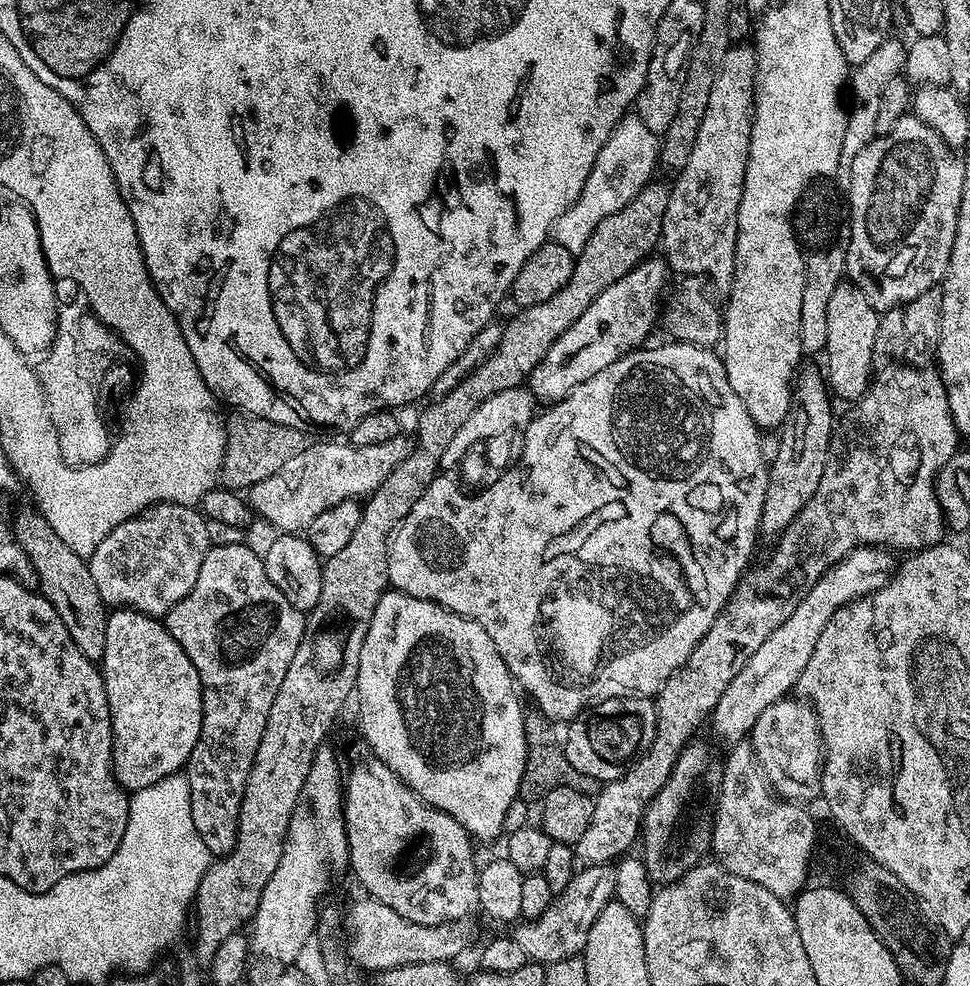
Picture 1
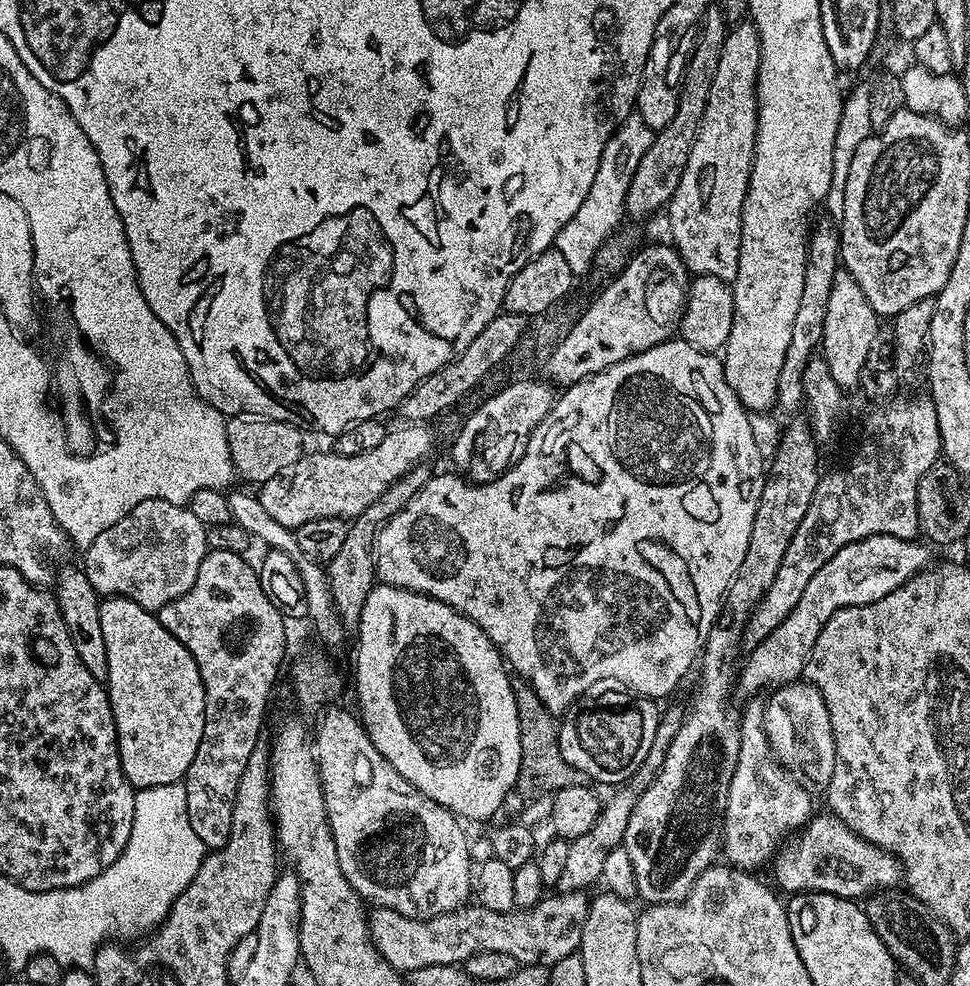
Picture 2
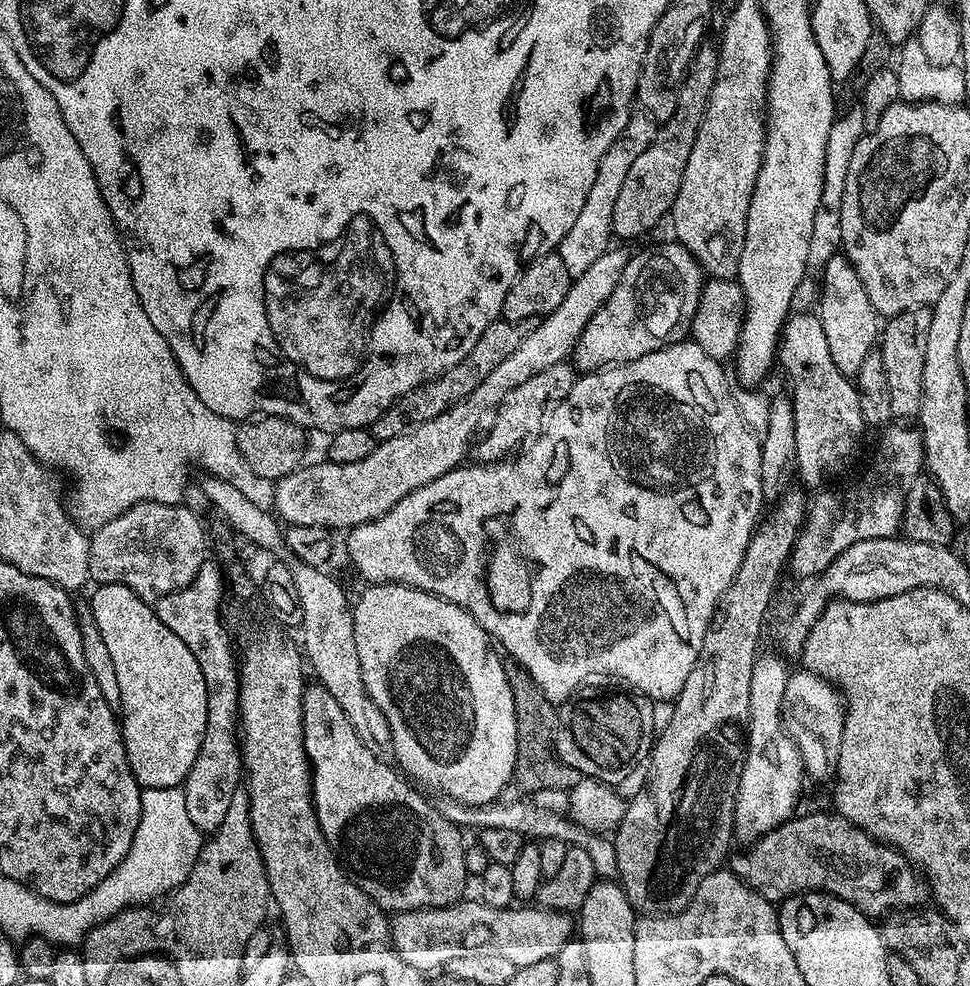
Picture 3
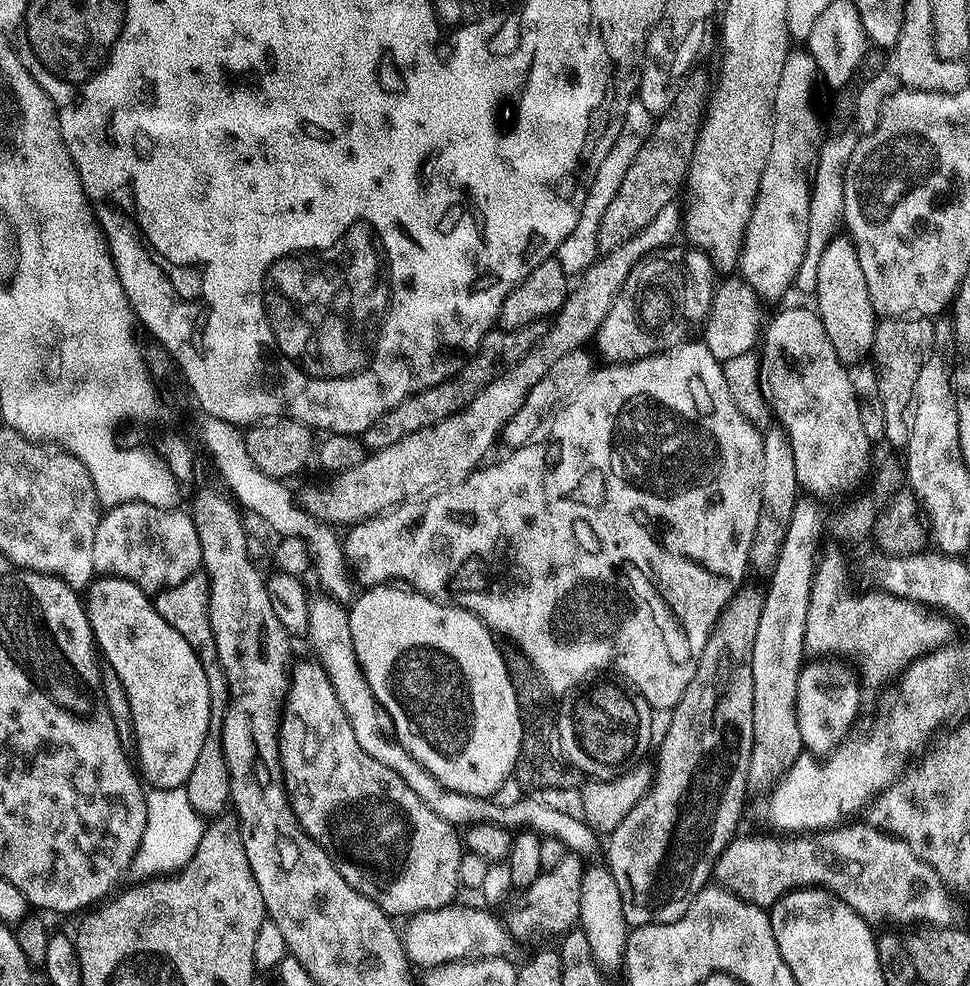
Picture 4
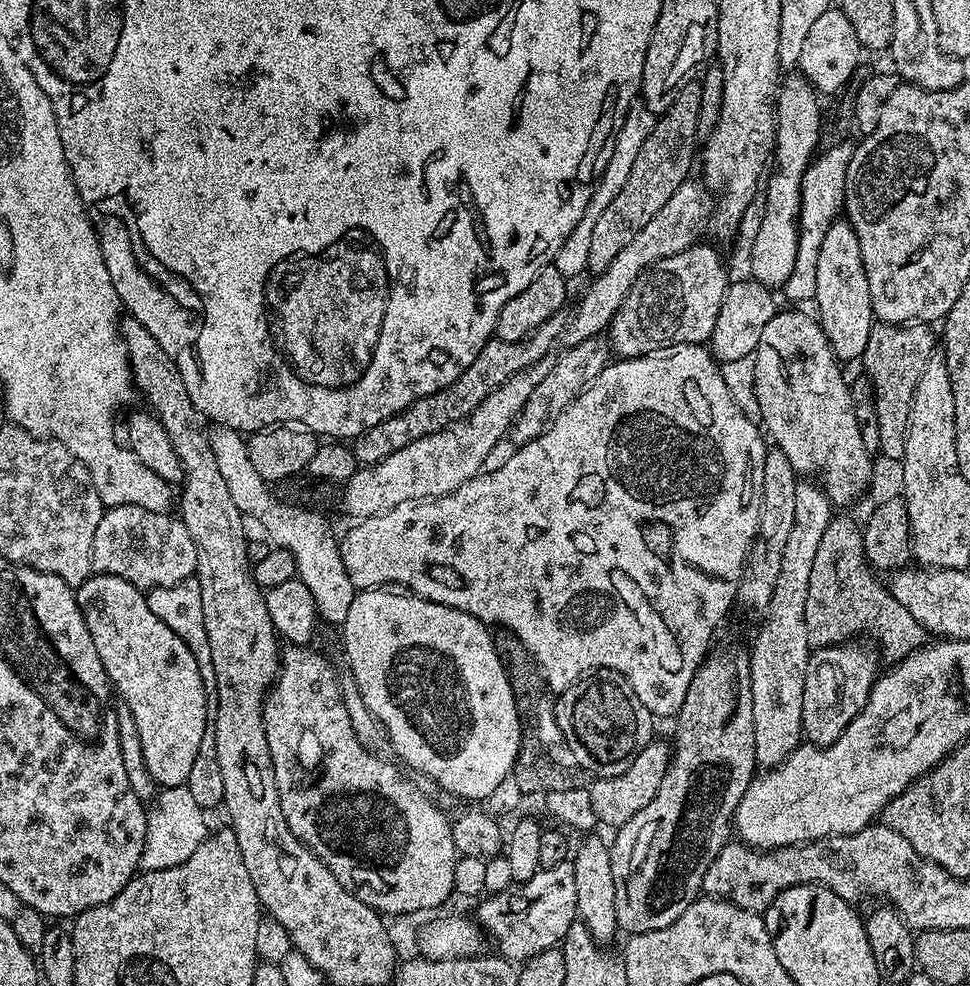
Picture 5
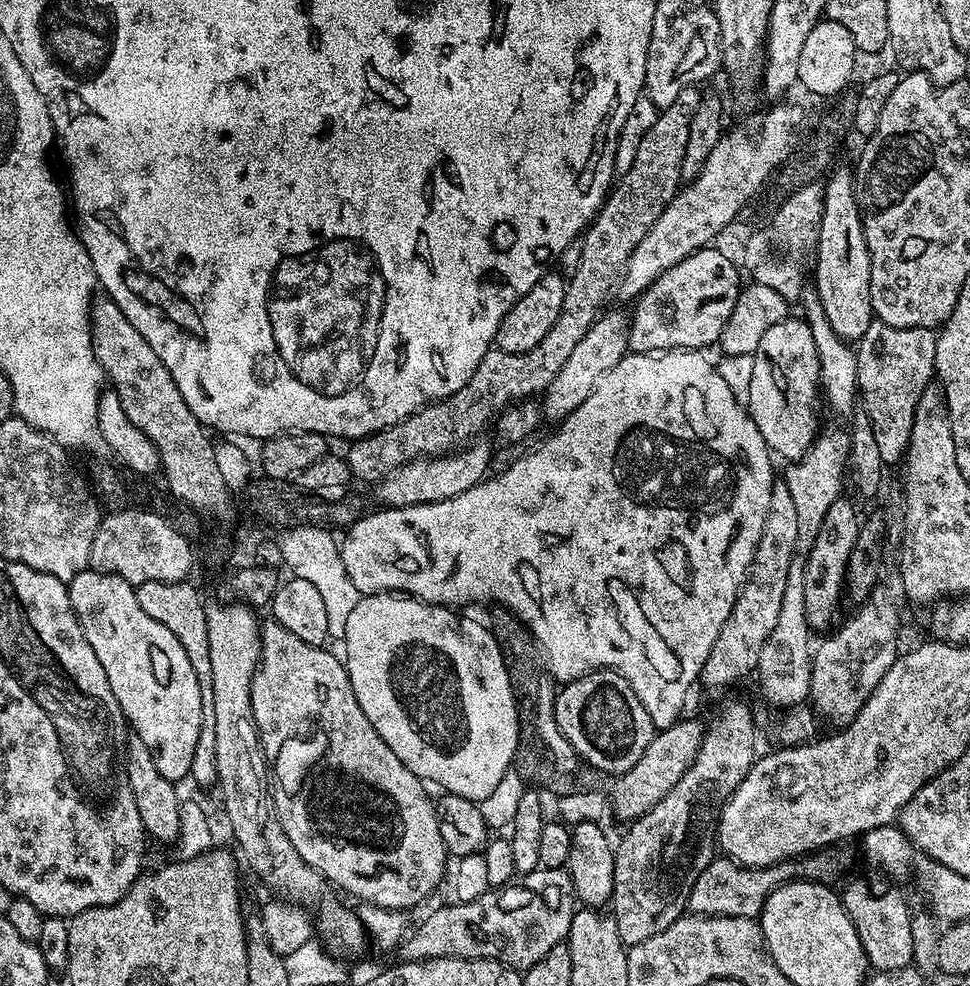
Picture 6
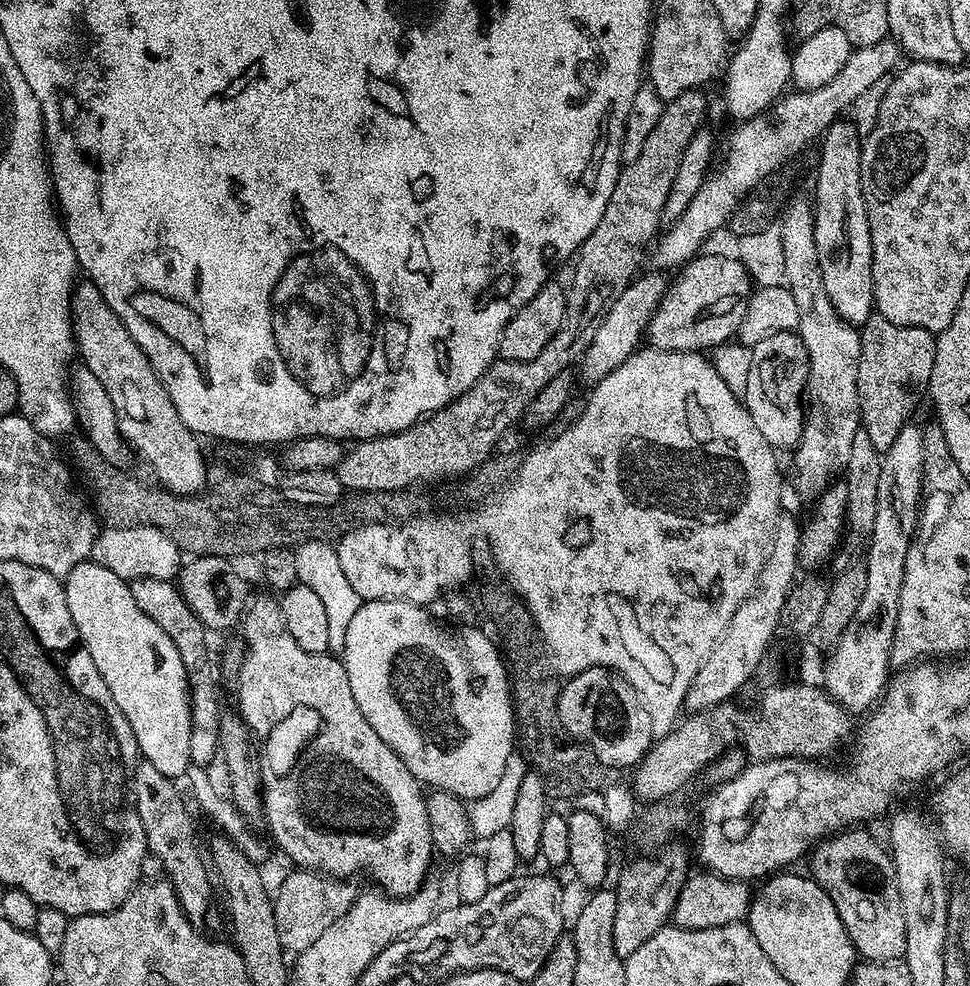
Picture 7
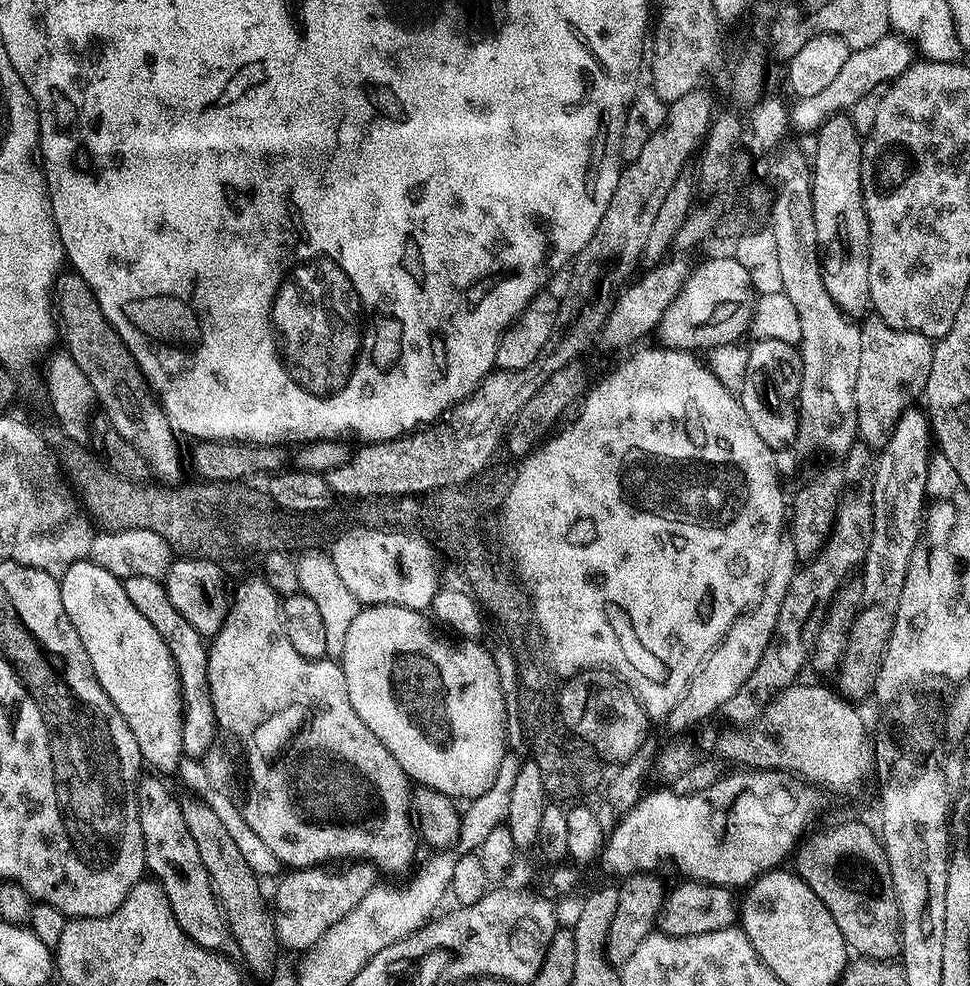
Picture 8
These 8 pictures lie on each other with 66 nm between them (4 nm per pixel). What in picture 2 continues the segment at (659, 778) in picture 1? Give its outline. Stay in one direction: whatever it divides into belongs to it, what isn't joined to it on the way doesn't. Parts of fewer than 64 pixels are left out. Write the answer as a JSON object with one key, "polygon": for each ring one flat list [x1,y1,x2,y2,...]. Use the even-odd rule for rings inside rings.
{"polygon":[[927,395,896,399,889,399,885,408,865,418,860,441,848,465,821,475,814,490,814,502,810,502,810,510,806,510,806,518,802,518,798,530,794,530,794,538,786,549,786,558,782,558,782,566,778,566,774,582,770,582,770,590,766,590,744,625,745,645,755,646,766,639,797,605,810,578,842,547,871,535,893,535,906,540,921,535,916,491,926,470,942,456,938,414],[672,708,669,712,665,711,661,715,660,725,654,734,654,746,650,746,650,754,646,754,646,762,636,773,630,786,617,787,613,791,616,793,609,800,605,799,603,801,598,814,598,822,594,822,594,826,590,826,590,830,586,830,586,834,582,834,577,840,571,841,570,851,566,858,566,867,562,869,562,878,558,878,556,883,556,888,560,892,584,892,588,890,592,883,597,883,600,880,602,866,606,863,606,854,610,854,610,850,623,845,626,824,630,822,630,814,636,805,636,797,647,788,656,771,662,766,662,762,666,758,666,750,670,746,674,734,678,734,681,719,681,709,679,712,678,709]]}

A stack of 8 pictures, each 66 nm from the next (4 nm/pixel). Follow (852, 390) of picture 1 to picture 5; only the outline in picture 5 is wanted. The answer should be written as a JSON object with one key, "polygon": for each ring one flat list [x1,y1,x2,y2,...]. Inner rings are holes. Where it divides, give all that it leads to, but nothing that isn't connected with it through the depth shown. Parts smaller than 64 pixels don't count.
{"polygon":[[836,219,826,232,826,239,822,241,822,250,818,253,818,290,814,304,820,307,818,321,836,359,840,362,859,361,866,350,866,342,870,342,874,317,870,302,870,282,866,282,858,234,847,219]]}

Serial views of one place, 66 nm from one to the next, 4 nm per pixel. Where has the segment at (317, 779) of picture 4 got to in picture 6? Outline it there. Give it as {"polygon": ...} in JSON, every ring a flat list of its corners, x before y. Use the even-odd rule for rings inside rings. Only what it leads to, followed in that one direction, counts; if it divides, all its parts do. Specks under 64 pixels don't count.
{"polygon":[[269,619,260,629,260,666,252,679,250,698,252,699,252,717,256,719,256,726,260,729,261,737,270,739,276,743,276,753,270,756,270,787,272,789,272,805,276,808,276,817,294,850,305,860,309,866,320,873,329,885,337,884,344,892,357,896,357,901,365,904,373,904,376,907,386,909,409,910,415,904,420,904,440,884,444,876,444,867,450,863,448,851,444,849,442,834,438,834,438,818,436,817,436,805,433,797,428,797,425,781,405,766,402,758,382,742,378,730,362,714,362,706,358,706,358,698,354,698,352,683,348,677,345,661,339,655,331,656,327,647,315,648,302,638,290,634,286,626,282,626,277,620]]}

